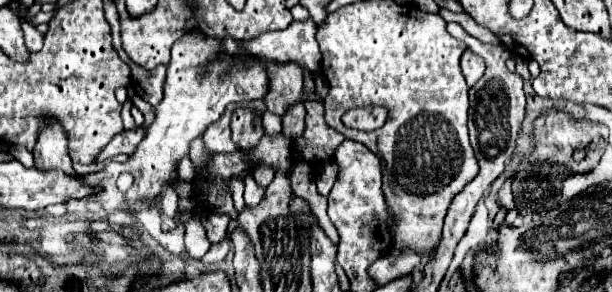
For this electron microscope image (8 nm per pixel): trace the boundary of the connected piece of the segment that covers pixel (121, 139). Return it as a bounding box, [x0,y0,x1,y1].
[94,126,146,162]

